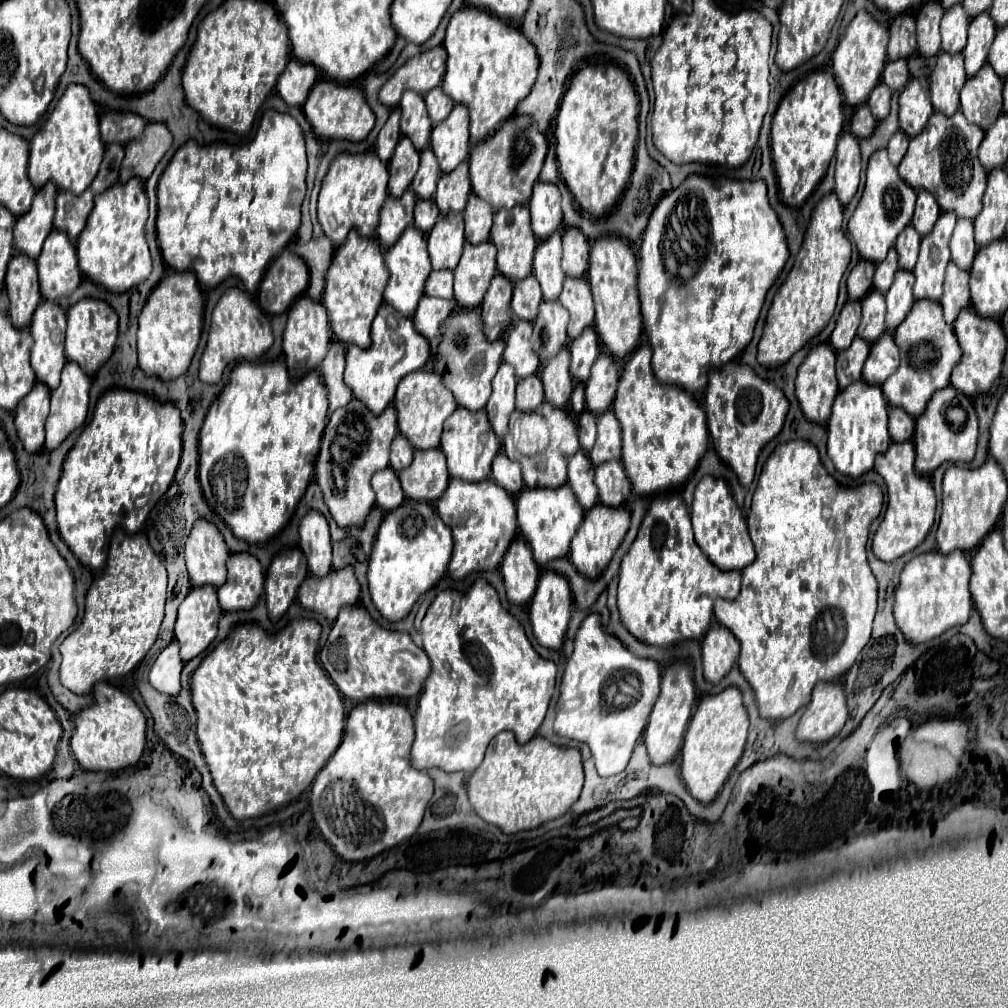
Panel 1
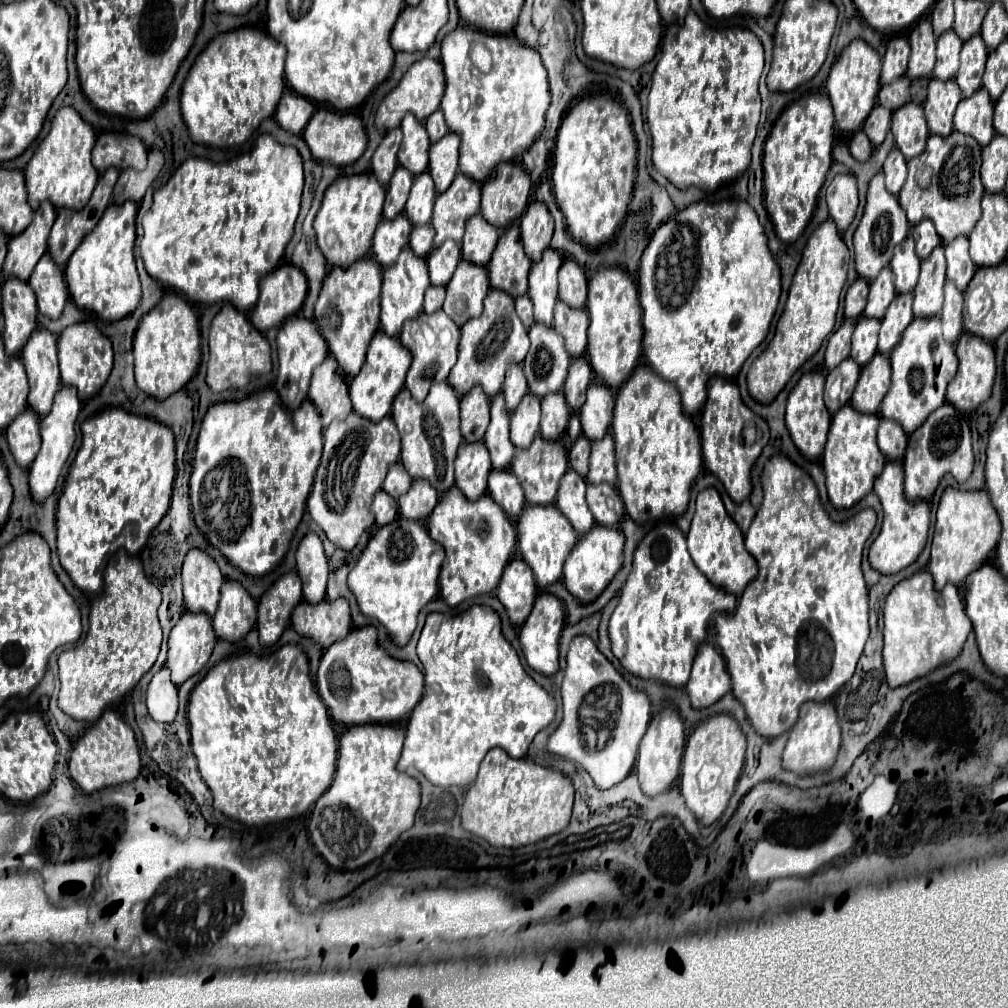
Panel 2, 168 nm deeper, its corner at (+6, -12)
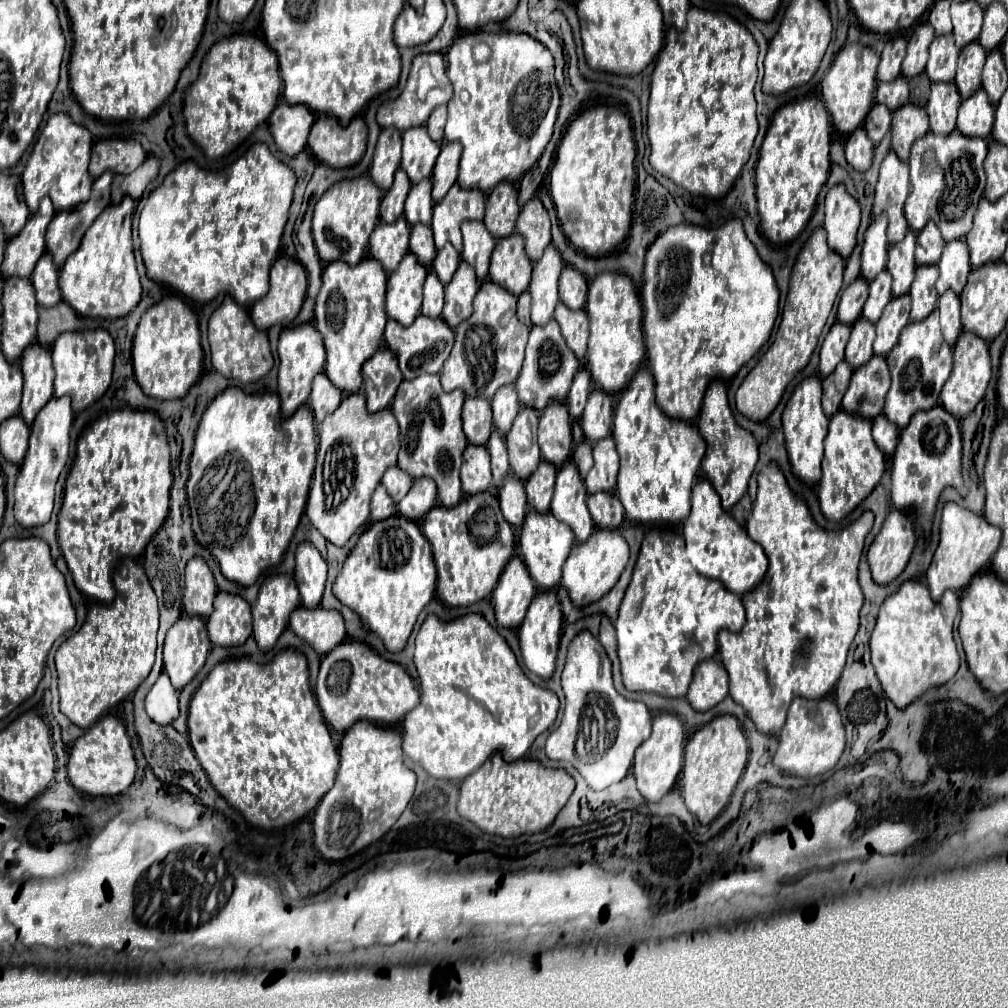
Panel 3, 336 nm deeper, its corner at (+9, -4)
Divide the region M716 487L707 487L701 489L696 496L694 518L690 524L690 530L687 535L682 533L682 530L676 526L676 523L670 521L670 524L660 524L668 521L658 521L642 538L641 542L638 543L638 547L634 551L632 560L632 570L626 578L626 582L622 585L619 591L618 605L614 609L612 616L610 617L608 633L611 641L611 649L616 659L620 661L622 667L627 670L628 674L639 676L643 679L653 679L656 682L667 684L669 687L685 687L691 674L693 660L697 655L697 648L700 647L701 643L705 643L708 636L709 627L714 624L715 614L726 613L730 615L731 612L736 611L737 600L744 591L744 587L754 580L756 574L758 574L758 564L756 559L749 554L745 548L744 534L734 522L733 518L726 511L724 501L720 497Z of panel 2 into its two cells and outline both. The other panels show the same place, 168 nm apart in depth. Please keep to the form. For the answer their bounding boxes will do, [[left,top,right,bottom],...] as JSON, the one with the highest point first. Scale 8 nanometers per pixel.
[[687,487,758,597],[608,521,739,687]]

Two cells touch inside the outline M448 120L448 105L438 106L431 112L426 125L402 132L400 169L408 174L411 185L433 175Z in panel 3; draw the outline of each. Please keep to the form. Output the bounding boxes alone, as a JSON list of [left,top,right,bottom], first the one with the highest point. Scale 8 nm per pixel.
[[426,105,448,142],[400,125,442,185]]

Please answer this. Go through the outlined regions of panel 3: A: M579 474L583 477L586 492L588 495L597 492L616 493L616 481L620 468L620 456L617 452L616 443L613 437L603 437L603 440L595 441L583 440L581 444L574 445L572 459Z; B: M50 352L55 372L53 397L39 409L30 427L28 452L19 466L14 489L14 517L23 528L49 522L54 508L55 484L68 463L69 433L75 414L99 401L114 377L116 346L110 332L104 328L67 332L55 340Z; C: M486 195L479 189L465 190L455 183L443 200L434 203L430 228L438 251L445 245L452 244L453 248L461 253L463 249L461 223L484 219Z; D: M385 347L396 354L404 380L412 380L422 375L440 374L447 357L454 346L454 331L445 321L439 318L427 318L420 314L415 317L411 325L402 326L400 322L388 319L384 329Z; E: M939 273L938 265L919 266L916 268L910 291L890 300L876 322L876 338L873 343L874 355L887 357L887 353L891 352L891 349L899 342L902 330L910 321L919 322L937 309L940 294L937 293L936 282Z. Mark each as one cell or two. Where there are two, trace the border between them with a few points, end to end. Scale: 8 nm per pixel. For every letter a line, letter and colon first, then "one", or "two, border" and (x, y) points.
A: two, border (592, 443), (593, 465), (584, 478)
B: two, border (53, 397), (68, 394), (71, 399), (70, 407), (75, 413)
C: one
D: one
E: two, border (909, 293), (911, 301), (910, 320)

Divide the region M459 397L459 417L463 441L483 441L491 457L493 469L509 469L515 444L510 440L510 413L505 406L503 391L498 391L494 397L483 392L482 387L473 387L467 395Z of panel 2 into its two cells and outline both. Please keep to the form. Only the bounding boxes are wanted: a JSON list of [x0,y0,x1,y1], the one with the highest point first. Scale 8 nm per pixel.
[[459,387,490,441],[483,391,516,469]]

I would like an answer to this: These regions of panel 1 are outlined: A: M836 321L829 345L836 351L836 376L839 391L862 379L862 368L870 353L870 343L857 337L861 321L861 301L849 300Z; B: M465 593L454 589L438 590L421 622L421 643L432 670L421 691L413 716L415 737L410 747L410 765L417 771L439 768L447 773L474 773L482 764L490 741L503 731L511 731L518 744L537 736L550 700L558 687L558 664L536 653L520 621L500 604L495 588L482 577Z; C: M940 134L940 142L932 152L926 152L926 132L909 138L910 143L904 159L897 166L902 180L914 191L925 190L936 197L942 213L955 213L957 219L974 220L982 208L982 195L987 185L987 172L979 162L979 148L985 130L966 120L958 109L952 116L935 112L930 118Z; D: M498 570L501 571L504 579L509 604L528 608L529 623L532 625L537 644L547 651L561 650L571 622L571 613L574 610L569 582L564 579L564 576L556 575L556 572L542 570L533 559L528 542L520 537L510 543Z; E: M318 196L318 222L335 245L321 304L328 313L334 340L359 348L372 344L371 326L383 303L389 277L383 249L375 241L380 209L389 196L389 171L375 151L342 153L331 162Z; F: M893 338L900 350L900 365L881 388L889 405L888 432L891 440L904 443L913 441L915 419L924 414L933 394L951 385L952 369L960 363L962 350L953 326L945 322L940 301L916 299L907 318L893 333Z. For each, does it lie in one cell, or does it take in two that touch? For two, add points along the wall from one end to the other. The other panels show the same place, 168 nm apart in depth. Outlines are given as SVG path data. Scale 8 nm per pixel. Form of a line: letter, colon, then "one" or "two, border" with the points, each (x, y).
A: two, border (856, 336), (847, 348), (836, 352)
B: one
C: one
D: two, border (542, 570), (535, 589), (527, 607)
E: two, border (373, 238), (360, 235), (353, 230), (344, 242), (336, 248)
F: two, border (889, 407), (901, 407), (915, 418)

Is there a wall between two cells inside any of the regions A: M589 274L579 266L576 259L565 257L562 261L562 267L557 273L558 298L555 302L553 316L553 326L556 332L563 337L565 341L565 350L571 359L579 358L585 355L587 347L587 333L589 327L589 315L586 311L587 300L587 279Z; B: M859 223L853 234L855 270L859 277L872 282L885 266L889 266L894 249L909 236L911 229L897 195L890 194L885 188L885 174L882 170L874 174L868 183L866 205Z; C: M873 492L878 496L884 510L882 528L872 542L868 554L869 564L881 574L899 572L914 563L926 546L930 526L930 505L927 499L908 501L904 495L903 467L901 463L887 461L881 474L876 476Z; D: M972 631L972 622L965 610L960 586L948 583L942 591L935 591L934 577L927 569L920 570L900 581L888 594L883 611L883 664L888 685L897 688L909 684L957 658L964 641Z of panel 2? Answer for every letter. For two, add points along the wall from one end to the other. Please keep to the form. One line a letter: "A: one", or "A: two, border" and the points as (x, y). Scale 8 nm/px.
A: two, border (558, 297), (574, 307), (584, 307)
B: one
C: one
D: one

